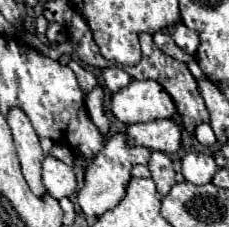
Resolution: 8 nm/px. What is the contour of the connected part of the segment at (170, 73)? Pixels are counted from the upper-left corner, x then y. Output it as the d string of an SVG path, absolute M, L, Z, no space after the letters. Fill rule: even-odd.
M140 33L140 45L142 45L142 59L138 65L132 65L132 67L122 67L132 79L136 81L144 81L144 79L154 79L158 81L164 91L172 97L180 117L182 117L182 127L188 131L188 133L194 133L196 125L200 123L208 123L208 109L204 105L204 99L200 97L198 89L196 89L196 79L192 77L192 73L188 71L188 67L168 55L164 55L152 41L152 35L150 33Z

